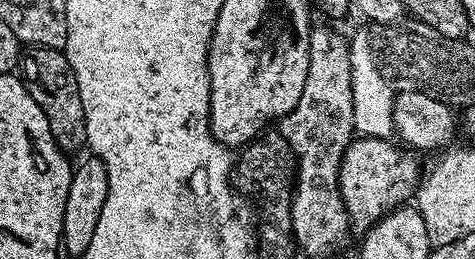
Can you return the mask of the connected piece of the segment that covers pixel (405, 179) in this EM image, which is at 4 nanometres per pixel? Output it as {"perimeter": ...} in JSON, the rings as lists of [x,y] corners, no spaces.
{"perimeter":[[[352,138],[345,149],[339,170],[339,192],[352,228],[366,232],[389,211],[406,204],[416,194],[421,182],[421,170],[416,156],[402,146],[394,147],[391,139]]]}

